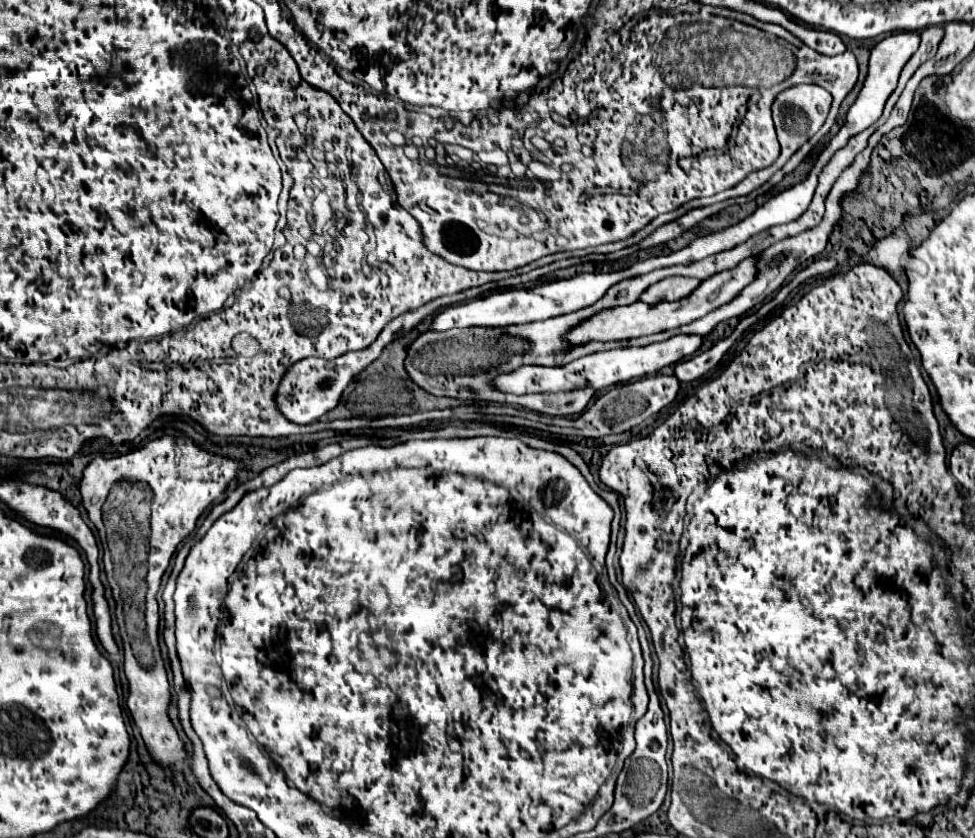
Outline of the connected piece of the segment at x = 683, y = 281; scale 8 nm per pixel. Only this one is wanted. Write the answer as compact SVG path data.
M669 277L669 279L663 279L663 281L651 285L649 291L645 291L645 295L641 295L641 301L645 301L645 303L679 301L685 295L689 295L689 291L699 287L699 283L701 281L693 279L693 277Z

